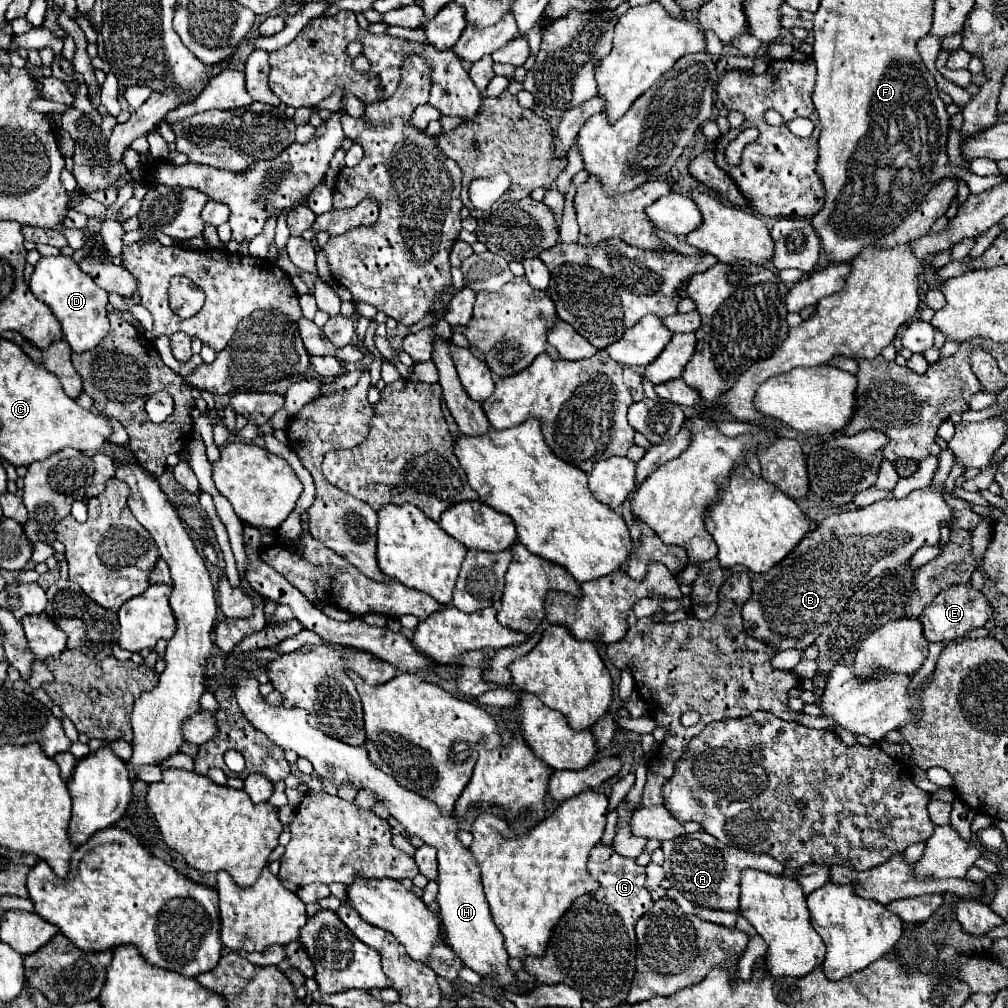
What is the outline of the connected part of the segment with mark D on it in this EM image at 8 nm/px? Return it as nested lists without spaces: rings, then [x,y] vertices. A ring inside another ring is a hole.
[[[55,256],[55,258],[41,258],[35,266],[35,272],[29,282],[31,292],[45,302],[55,318],[59,320],[63,328],[63,336],[69,342],[73,352],[87,352],[103,340],[109,332],[109,320],[107,320],[107,292],[99,288],[91,276],[87,276],[79,264],[75,264],[67,256]]]

